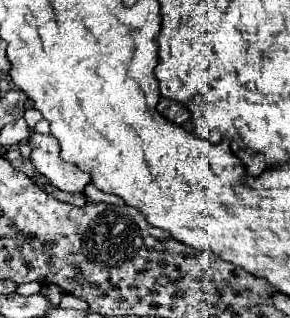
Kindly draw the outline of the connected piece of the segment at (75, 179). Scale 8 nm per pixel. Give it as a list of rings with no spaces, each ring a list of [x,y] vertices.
[[[30,130],[28,146],[32,148],[32,166],[44,174],[56,188],[64,192],[82,192],[90,182],[90,174],[60,158],[58,140],[52,134],[38,134]]]

